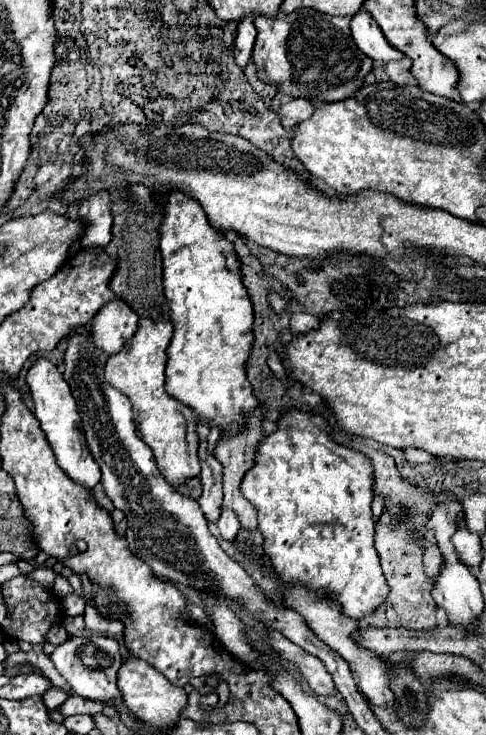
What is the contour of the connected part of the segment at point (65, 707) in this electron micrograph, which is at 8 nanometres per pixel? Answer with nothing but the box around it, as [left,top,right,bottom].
[57,694,115,716]

